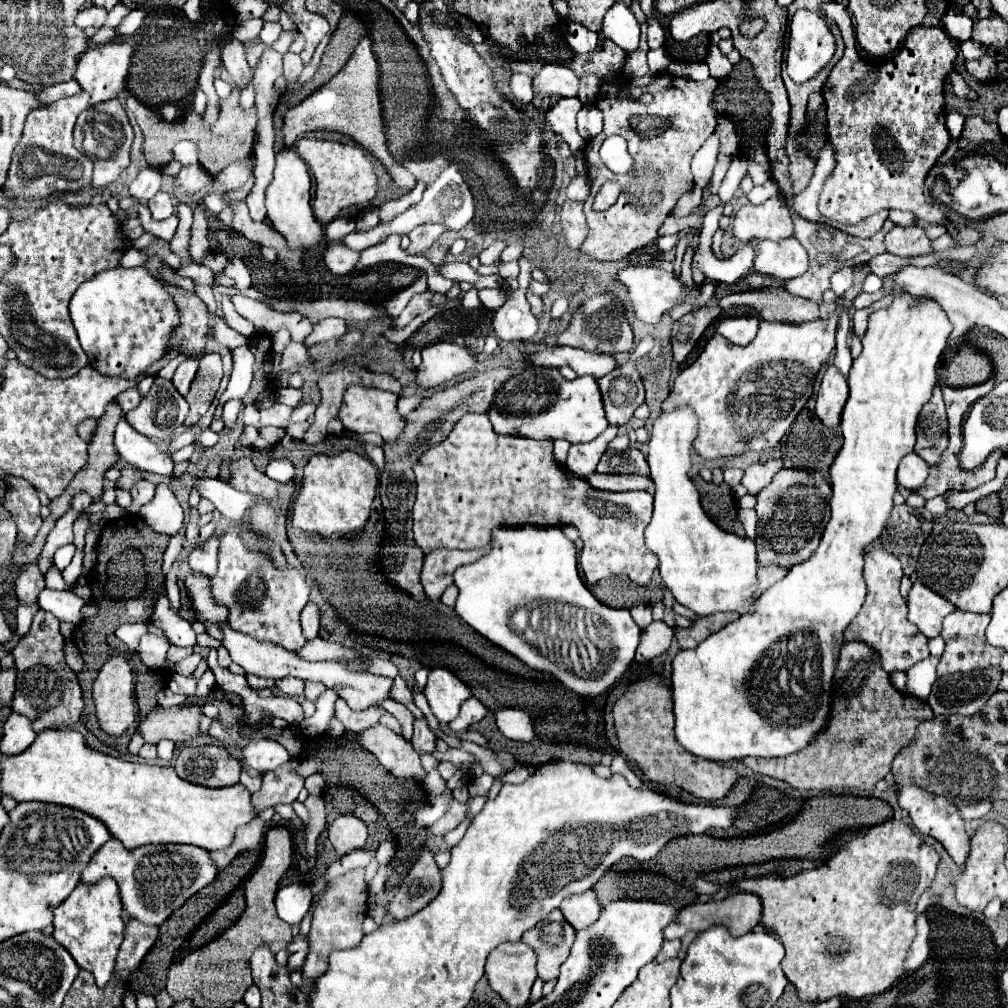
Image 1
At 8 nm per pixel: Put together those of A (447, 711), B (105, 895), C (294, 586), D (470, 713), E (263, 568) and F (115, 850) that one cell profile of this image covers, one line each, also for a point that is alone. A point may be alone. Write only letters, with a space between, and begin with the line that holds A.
A
B
C E
D
F

